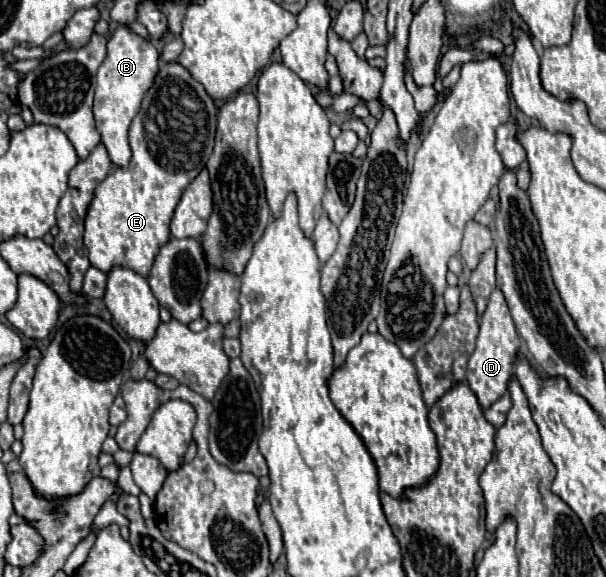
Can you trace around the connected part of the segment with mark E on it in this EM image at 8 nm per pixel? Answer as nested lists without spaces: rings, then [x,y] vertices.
[[[164,63],[160,67],[160,73],[156,75],[156,81],[152,85],[152,89],[146,93],[142,107],[138,111],[138,115],[134,117],[132,125],[130,125],[130,147],[132,147],[132,159],[130,165],[126,169],[122,167],[114,167],[114,171],[96,187],[94,193],[94,201],[88,207],[88,215],[86,215],[86,231],[84,231],[84,243],[88,247],[88,259],[92,263],[92,267],[100,269],[102,273],[110,273],[114,267],[126,267],[136,271],[142,277],[148,277],[150,269],[152,269],[152,261],[156,259],[156,253],[160,251],[160,245],[166,245],[170,241],[170,221],[172,221],[172,213],[182,197],[182,191],[188,187],[188,181],[192,181],[192,177],[196,177],[196,173],[200,173],[200,169],[204,169],[212,149],[214,149],[214,133],[216,133],[216,105],[210,99],[210,95],[204,91],[204,87],[192,79],[192,75],[180,65],[180,63]]]

